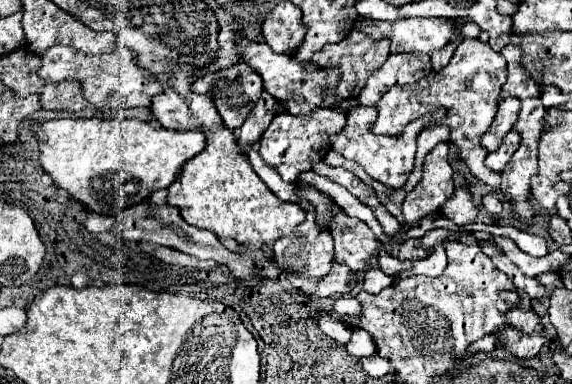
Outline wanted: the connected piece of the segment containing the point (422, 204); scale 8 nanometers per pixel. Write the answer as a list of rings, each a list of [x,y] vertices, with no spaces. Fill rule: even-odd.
[[[440,142],[425,157],[423,179],[419,185],[405,197],[403,219],[409,227],[417,227],[419,221],[439,209],[439,205],[453,195],[453,179],[451,165],[448,161],[449,144]],[[449,183],[449,193],[447,193]]]

